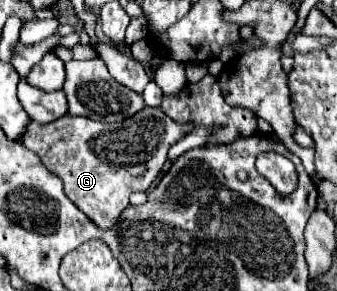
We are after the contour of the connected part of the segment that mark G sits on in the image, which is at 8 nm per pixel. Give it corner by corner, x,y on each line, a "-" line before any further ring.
145,107
121,123
99,123
87,117
65,115
53,123
29,123
23,143
39,155
41,163
63,179
65,195
99,227
111,229
119,223
135,191
147,191
161,173
167,151
187,131
169,119
161,107

